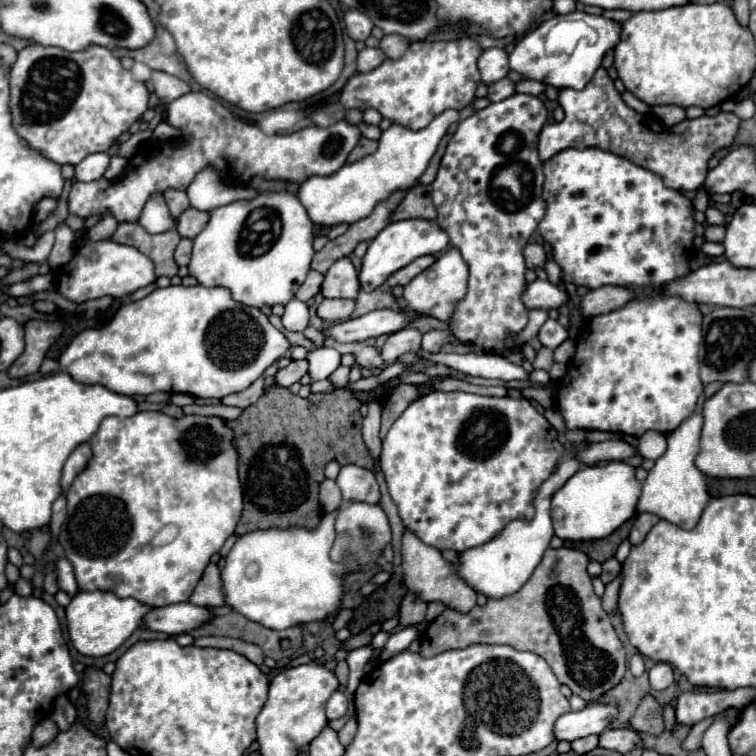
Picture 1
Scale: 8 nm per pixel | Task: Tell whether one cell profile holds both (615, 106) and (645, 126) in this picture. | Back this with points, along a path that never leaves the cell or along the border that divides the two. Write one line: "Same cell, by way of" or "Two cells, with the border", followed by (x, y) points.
Same cell, by way of (631, 115)

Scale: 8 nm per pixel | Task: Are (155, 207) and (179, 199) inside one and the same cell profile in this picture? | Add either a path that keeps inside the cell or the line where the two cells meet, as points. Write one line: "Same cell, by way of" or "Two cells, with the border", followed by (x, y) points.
Two cells, with the border (166, 195), (166, 204), (168, 205), (171, 215), (174, 216), (175, 221)

